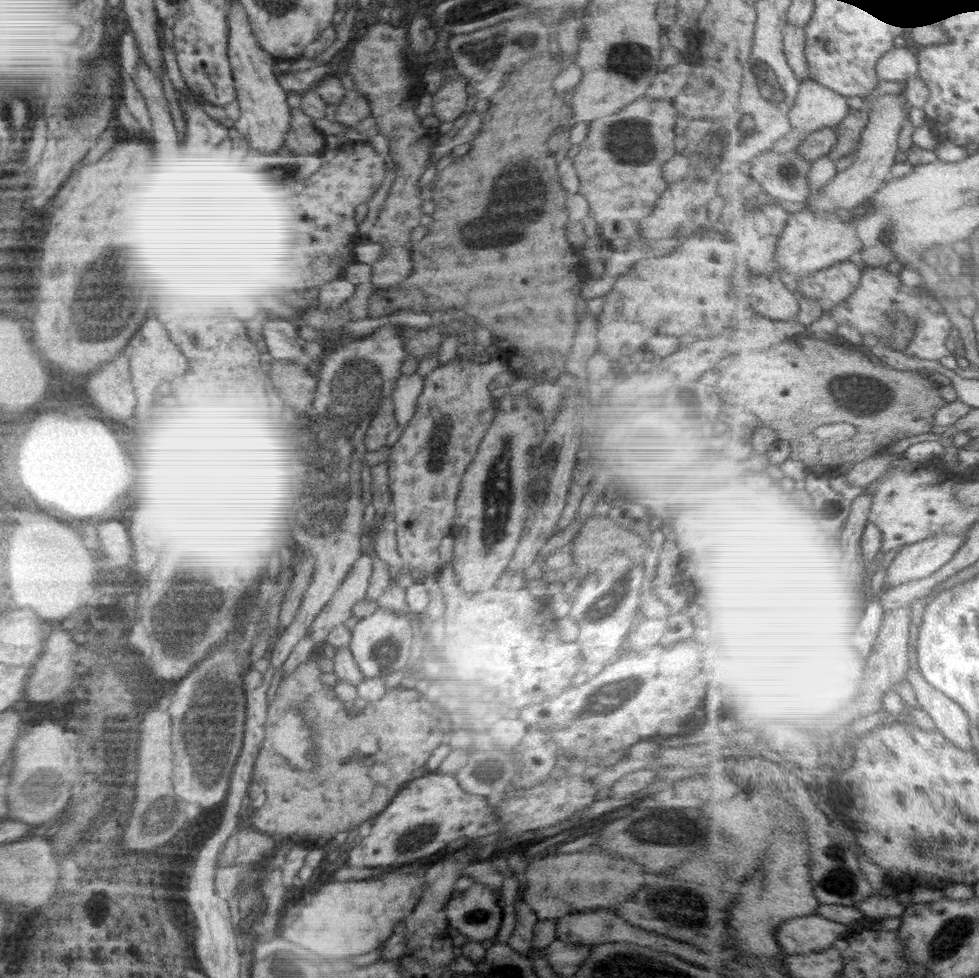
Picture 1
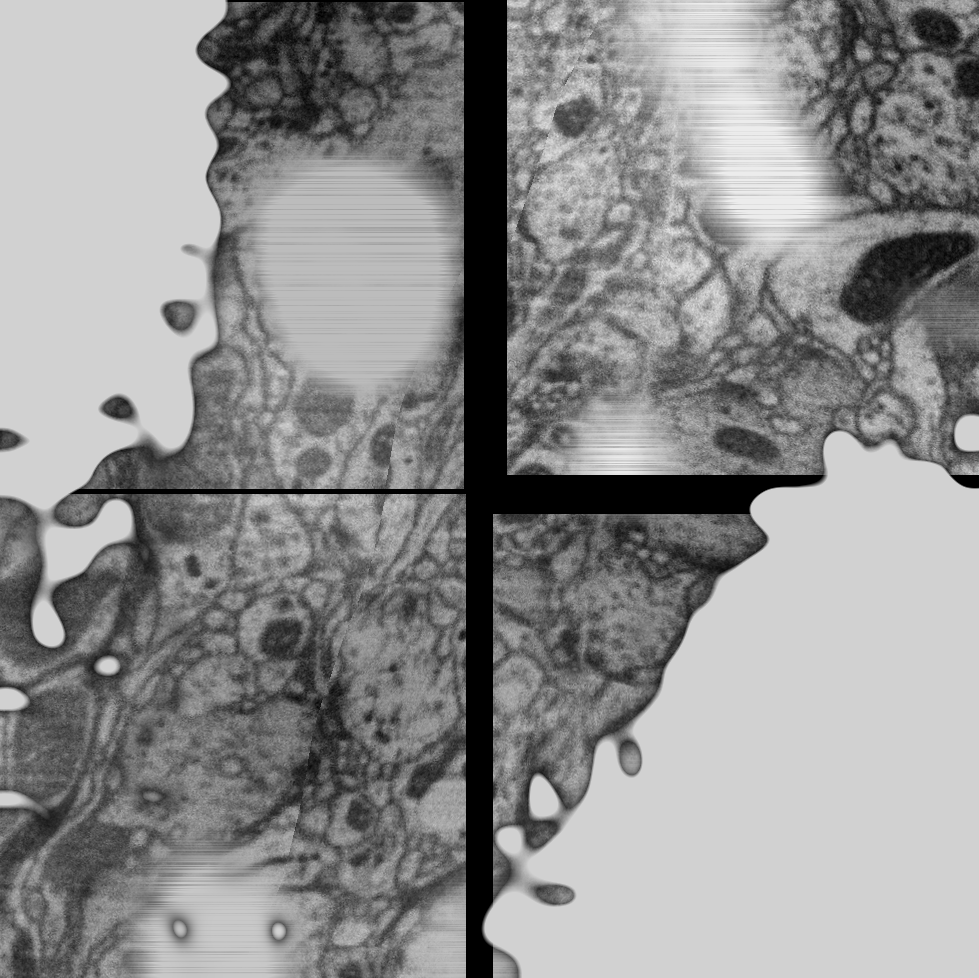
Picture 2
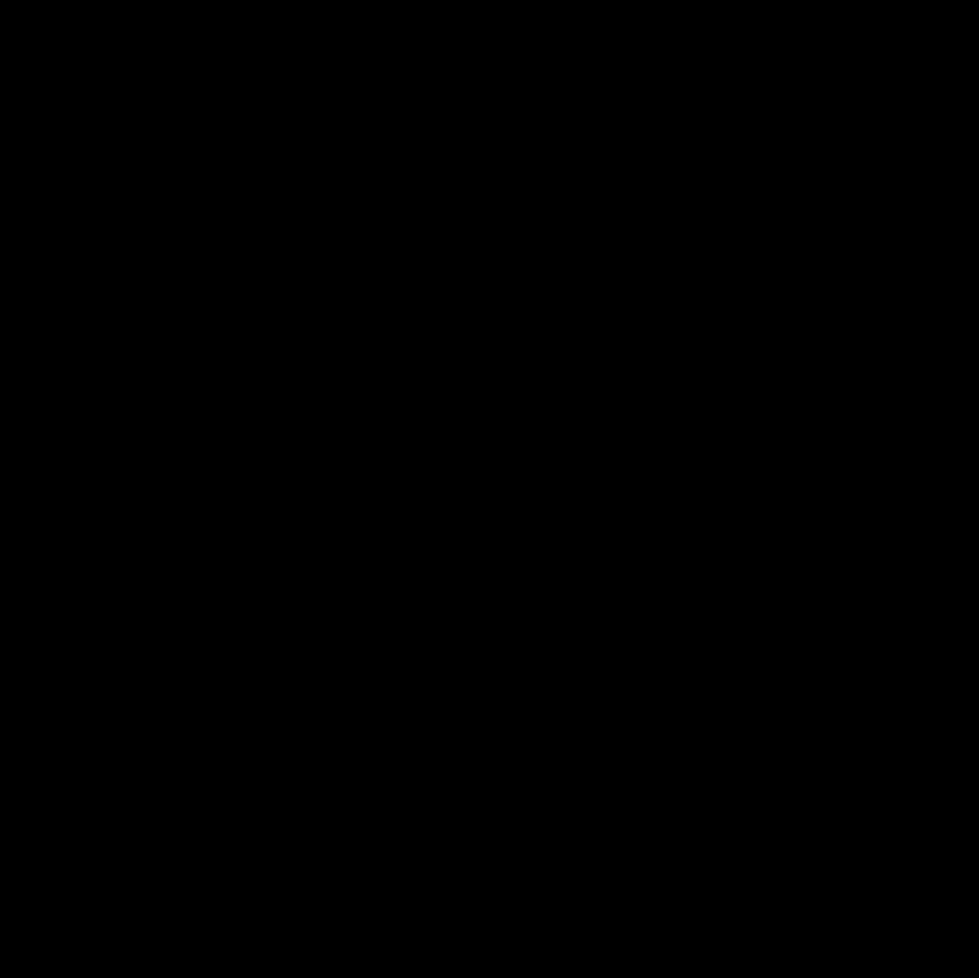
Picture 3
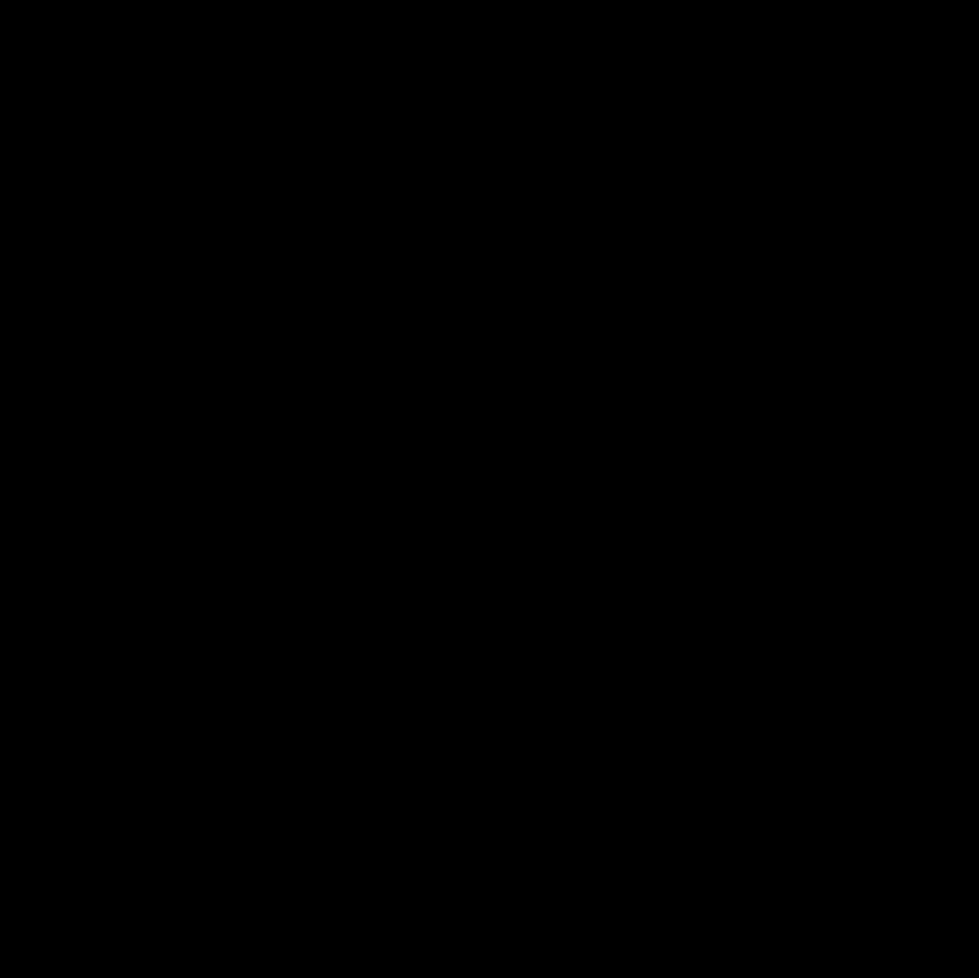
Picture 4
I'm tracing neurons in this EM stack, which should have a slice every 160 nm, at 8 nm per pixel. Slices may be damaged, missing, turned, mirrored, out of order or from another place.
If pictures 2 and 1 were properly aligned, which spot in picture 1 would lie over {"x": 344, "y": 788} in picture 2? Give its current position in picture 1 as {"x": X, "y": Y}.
{"x": 472, "y": 745}

